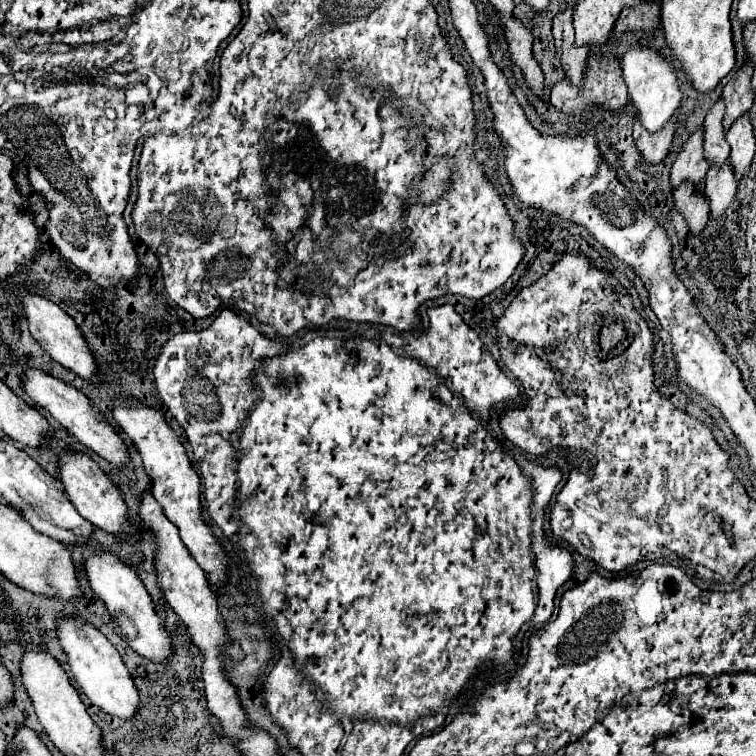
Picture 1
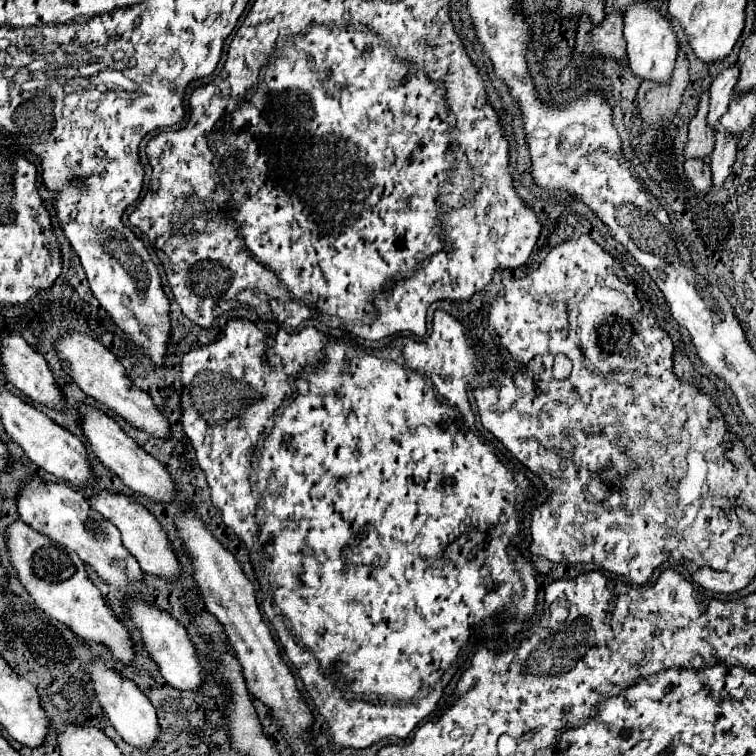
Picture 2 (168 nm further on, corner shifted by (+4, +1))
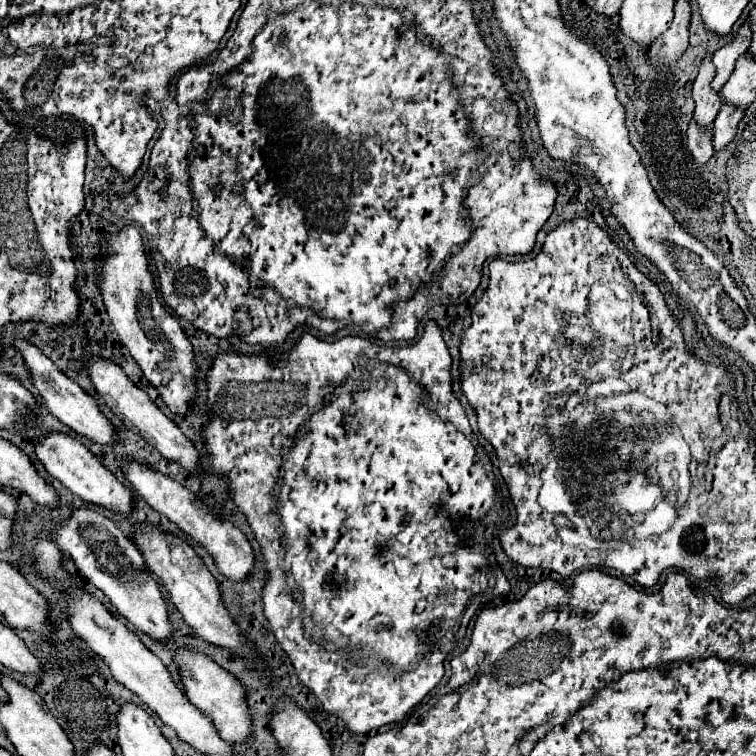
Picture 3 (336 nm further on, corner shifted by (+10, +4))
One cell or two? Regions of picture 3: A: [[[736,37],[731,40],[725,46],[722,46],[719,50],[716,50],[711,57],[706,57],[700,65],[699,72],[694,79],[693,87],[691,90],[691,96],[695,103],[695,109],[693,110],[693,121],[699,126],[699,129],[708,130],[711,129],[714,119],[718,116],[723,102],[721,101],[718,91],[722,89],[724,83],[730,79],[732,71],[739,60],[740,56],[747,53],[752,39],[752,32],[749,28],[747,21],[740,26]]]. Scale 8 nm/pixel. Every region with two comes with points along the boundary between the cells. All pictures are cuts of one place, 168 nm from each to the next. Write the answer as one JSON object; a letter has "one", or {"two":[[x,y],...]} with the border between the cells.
{"A":{"two":[[711,57],[714,74],[710,86],[717,93]]}}

